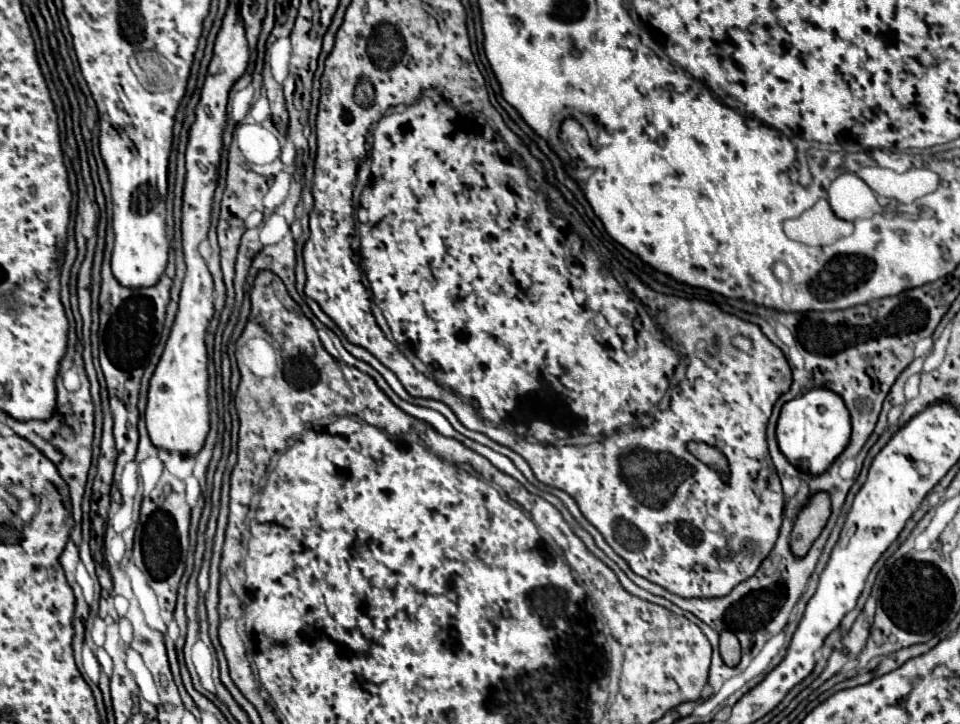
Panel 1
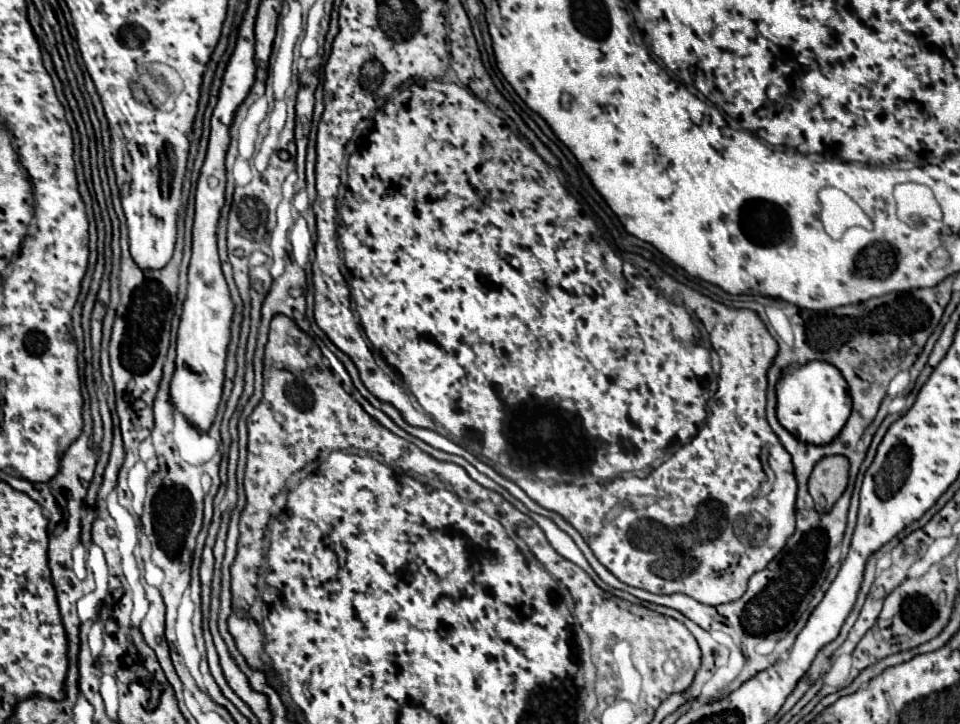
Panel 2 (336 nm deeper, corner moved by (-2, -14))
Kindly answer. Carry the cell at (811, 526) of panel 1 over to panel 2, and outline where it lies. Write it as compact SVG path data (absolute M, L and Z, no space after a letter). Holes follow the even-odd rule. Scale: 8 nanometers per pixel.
M827 456L815 464L809 476L809 494L817 512L827 512L835 506L847 488L847 472L849 462L841 456Z

